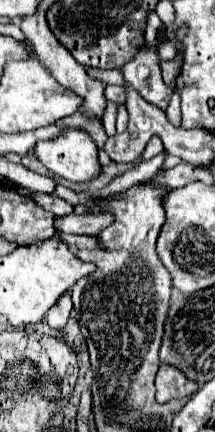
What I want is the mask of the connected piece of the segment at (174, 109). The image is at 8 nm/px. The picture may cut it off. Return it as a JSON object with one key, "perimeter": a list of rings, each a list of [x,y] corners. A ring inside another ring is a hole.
{"perimeter":[[[174,92],[174,94],[172,94],[172,100],[170,100],[170,106],[168,106],[168,110],[166,110],[166,116],[168,116],[168,120],[172,122],[172,126],[180,126],[180,102],[178,92]]]}

